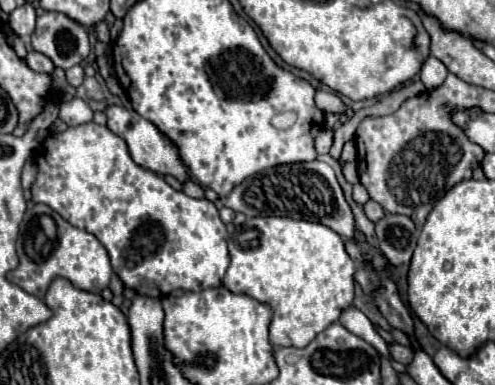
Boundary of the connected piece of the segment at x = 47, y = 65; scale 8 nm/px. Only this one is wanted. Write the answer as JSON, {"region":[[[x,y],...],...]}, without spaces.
{"region":[[[31,51],[31,53],[27,55],[27,65],[29,65],[35,73],[47,73],[47,75],[51,75],[53,69],[55,69],[55,65],[49,61],[49,57],[45,57],[45,55],[37,53],[37,51]]]}

